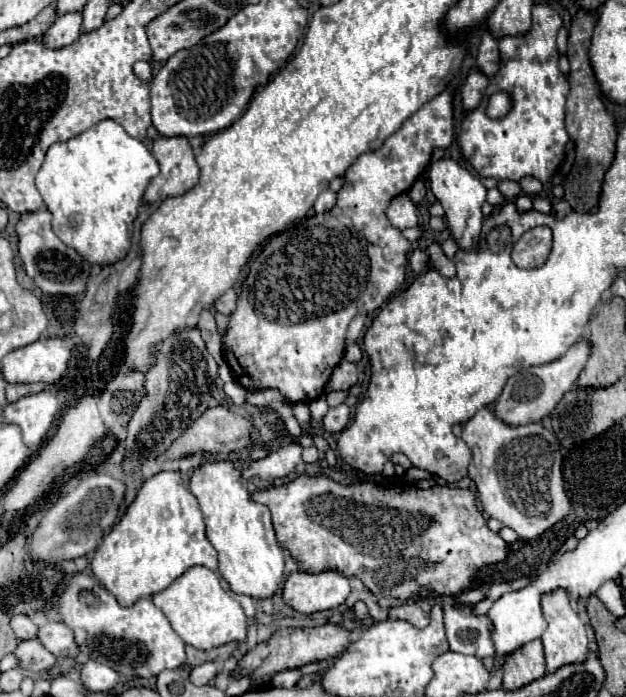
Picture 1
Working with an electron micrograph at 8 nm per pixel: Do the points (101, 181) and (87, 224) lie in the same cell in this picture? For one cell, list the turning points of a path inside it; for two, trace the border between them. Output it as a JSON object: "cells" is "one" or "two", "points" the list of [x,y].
{"cells":"one","points":[[90,189]]}

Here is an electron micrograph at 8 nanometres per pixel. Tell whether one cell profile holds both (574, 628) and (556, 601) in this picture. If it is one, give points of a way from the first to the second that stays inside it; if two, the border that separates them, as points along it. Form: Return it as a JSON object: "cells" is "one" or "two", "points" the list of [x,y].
{"cells":"one","points":[[566,613]]}

